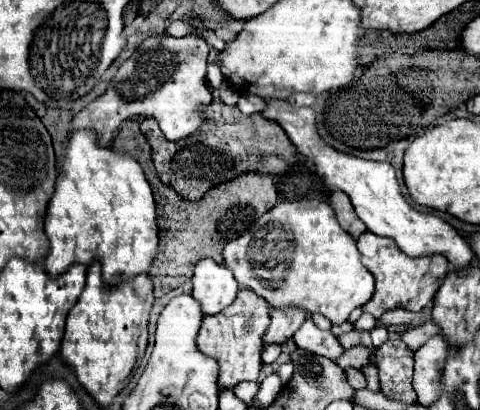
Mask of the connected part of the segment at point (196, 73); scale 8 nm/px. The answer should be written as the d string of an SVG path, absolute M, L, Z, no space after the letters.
M190 33L182 39L170 35L148 37L136 49L136 53L120 65L108 91L72 119L70 133L78 129L90 129L96 133L98 143L102 147L108 147L112 143L114 131L122 121L134 115L142 115L154 117L162 133L170 141L178 141L192 135L204 121L200 107L210 105L212 101L210 89L204 85L208 63L206 59L210 51L212 47L196 33Z

